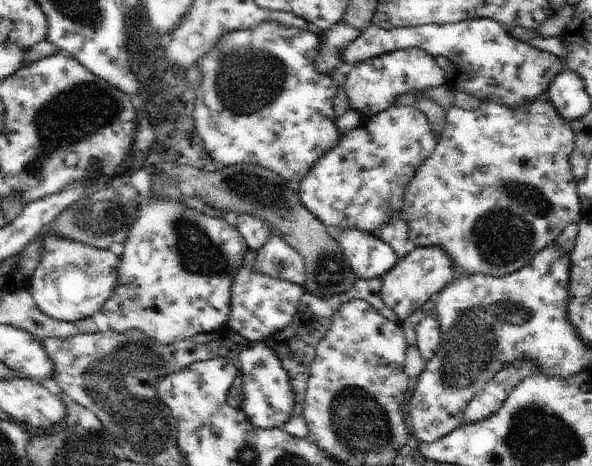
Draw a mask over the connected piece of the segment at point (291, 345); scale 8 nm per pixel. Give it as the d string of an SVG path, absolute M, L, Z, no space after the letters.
M374 278L371 280L357 279L356 283L350 288L349 291L333 295L327 299L318 297L313 293L305 291L301 295L300 303L294 319L285 327L283 332L276 332L269 335L263 342L275 351L275 354L280 358L283 368L288 370L290 380L292 380L292 387L295 393L295 406L291 418L282 426L285 432L297 438L305 438L310 436L310 430L305 422L303 416L303 409L305 408L305 395L308 380L310 377L310 368L313 364L316 355L316 346L318 342L327 334L330 326L332 325L333 315L339 310L339 307L346 302L353 299L366 300L370 305L373 305L387 320L393 321L398 325L401 324L399 317L390 309L380 295L383 286L382 278Z

